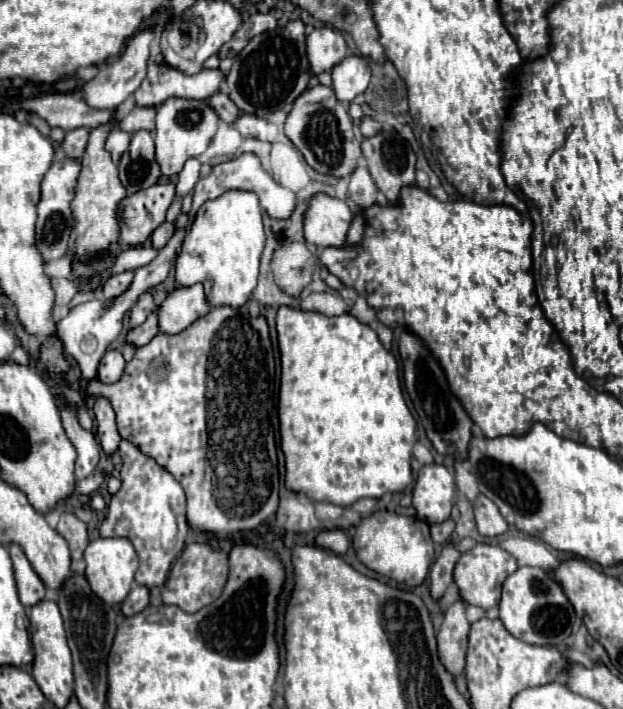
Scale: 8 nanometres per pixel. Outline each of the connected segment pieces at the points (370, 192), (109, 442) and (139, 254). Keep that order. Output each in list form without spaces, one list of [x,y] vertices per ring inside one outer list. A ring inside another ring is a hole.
[[[358,165],[350,175],[350,201],[360,207],[370,207],[376,203],[376,185],[364,165]]]
[[[99,397],[95,400],[92,411],[96,421],[96,437],[100,439],[104,453],[110,457],[112,453],[118,451],[118,443],[120,443],[114,410],[107,399]]]
[[[128,247],[116,257],[116,261],[112,265],[112,273],[124,273],[128,269],[136,271],[136,269],[148,265],[154,259],[154,255],[158,255],[158,250],[152,249],[152,247],[150,249],[146,249],[146,247]]]

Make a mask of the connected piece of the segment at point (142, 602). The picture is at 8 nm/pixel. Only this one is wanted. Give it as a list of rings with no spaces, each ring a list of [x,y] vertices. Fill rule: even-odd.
[[[134,585],[130,595],[122,603],[122,613],[126,617],[136,615],[136,613],[140,613],[148,605],[148,601],[150,601],[150,589],[144,587],[144,585]]]

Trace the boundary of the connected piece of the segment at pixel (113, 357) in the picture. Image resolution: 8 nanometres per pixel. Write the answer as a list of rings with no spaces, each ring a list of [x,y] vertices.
[[[118,349],[106,351],[100,361],[100,367],[98,367],[98,379],[102,383],[116,383],[124,373],[124,365],[126,365],[126,361]]]

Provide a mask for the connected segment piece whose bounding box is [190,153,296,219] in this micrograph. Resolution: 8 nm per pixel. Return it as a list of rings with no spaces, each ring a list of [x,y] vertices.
[[[242,153],[240,157],[234,157],[234,159],[230,159],[230,161],[224,161],[224,163],[220,163],[220,165],[214,165],[212,171],[210,171],[210,175],[204,177],[204,179],[200,179],[200,181],[196,183],[196,187],[194,187],[194,201],[192,201],[190,213],[196,215],[198,207],[200,207],[204,201],[220,197],[226,189],[254,191],[254,193],[258,195],[260,205],[264,207],[264,211],[266,211],[270,217],[274,217],[274,219],[286,219],[286,217],[290,217],[290,213],[292,213],[292,209],[294,209],[294,205],[296,205],[296,195],[294,195],[290,189],[278,185],[274,179],[270,179],[270,175],[262,169],[260,159],[258,159],[254,153]]]

